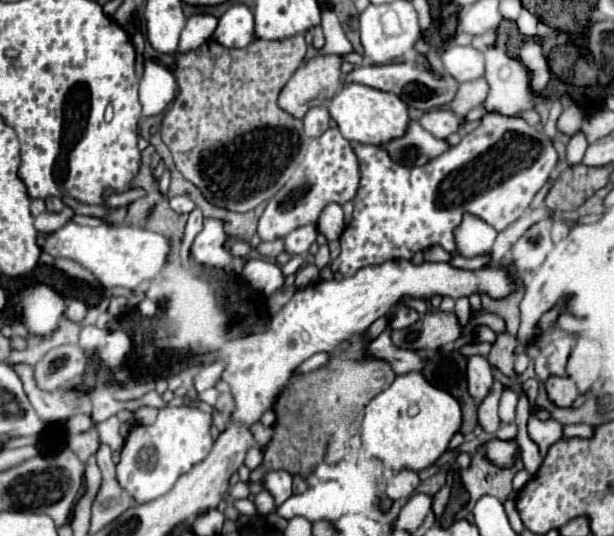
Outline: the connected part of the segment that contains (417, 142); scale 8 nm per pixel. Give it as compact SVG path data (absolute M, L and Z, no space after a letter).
M412 121L406 135L388 141L384 149L400 165L424 165L426 161L432 161L434 157L446 153L446 149L450 149L450 143L432 137L416 121Z

